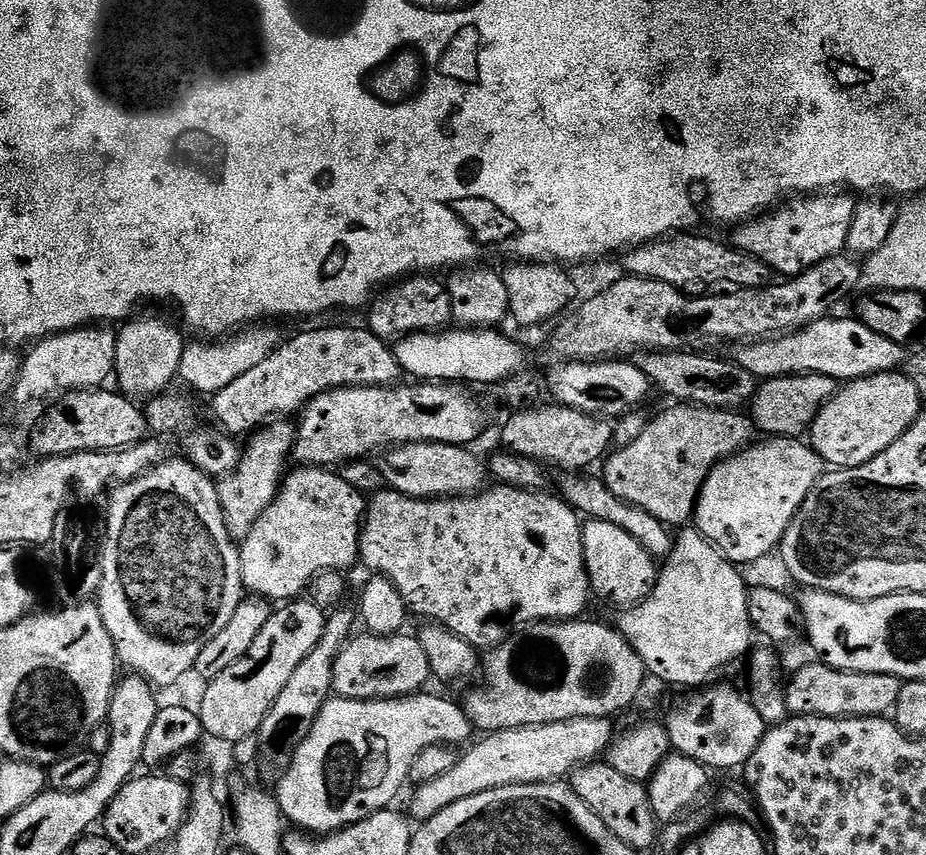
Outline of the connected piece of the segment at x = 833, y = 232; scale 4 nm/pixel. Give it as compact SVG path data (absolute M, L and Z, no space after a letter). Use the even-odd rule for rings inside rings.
M804 194L799 198L788 198L783 201L779 206L771 209L767 214L761 214L747 222L741 223L739 227L735 229L736 232L732 236L731 243L735 247L739 248L741 252L758 258L763 264L767 264L769 269L773 273L781 272L781 277L791 278L794 276L800 276L806 270L810 270L812 266L823 260L830 260L839 257L846 249L846 234L850 234L850 222L854 219L854 210L856 209L856 200L848 194Z

